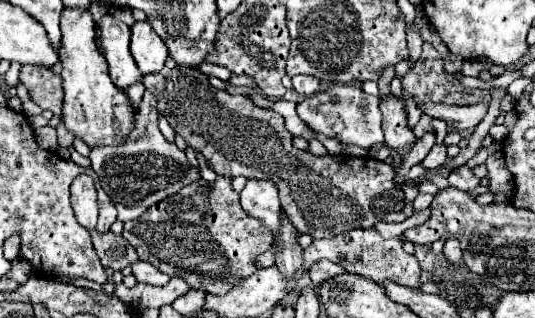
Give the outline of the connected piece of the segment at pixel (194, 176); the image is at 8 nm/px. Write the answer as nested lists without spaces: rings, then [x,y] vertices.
[[[145,92],[135,126],[119,146],[101,146],[101,186],[117,206],[117,220],[139,218],[151,204],[175,194],[179,188],[199,180],[199,170],[193,170],[175,144],[169,144],[157,128],[155,100]]]

